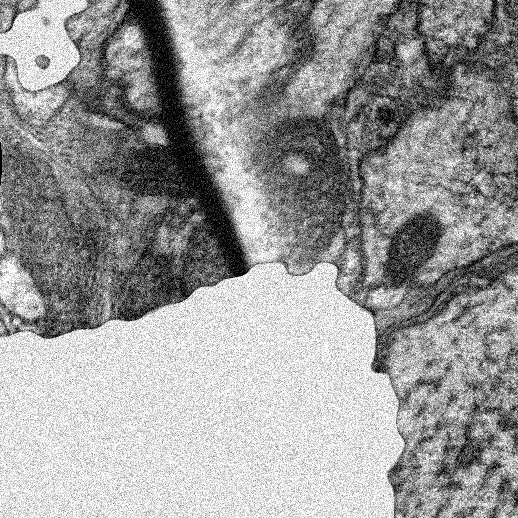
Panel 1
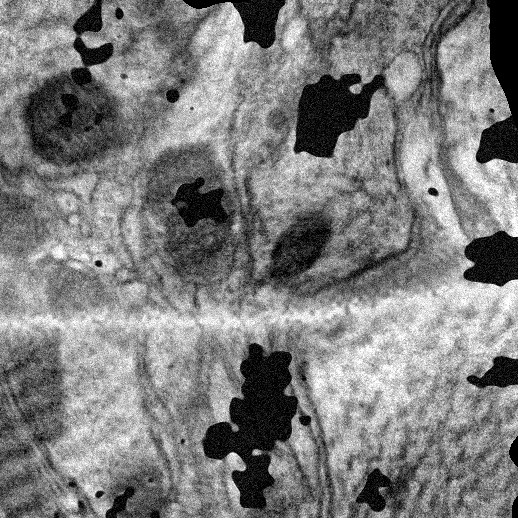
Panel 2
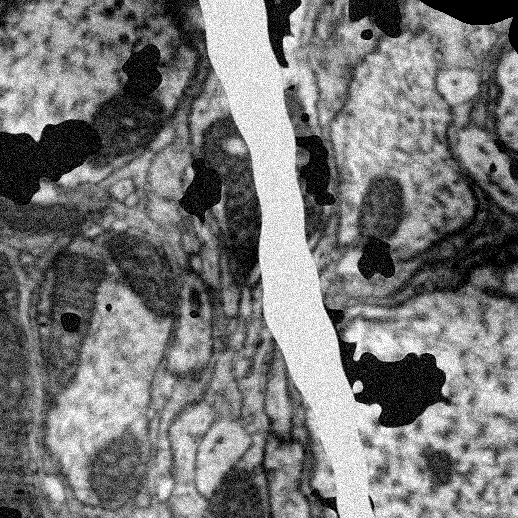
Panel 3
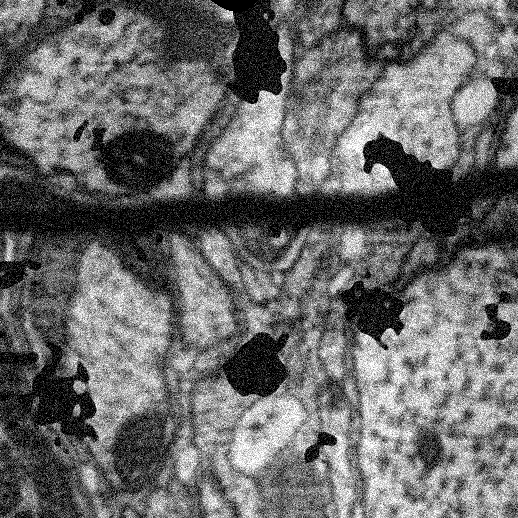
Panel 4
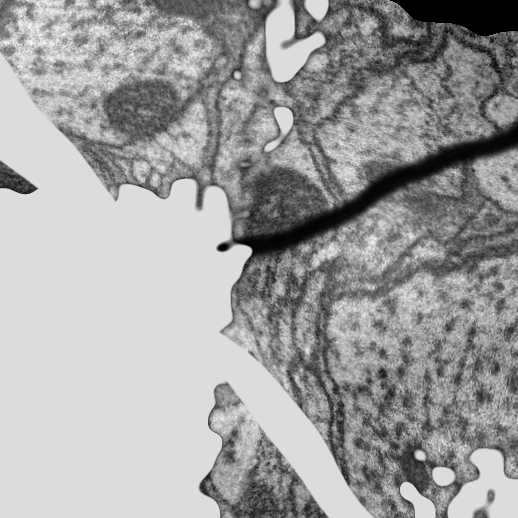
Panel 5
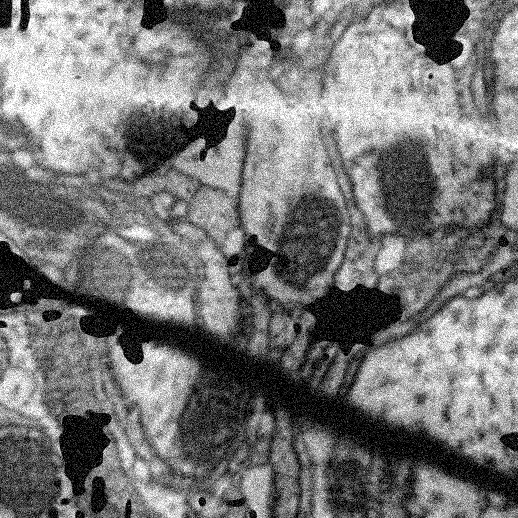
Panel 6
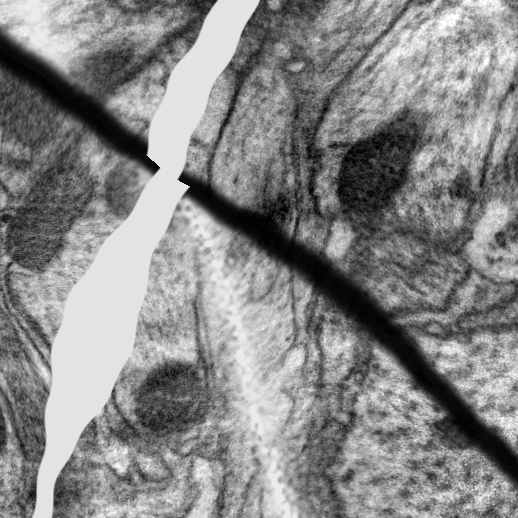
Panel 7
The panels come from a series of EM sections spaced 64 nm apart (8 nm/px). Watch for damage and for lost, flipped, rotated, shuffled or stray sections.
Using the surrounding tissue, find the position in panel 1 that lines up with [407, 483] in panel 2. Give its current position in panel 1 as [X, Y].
[469, 464]

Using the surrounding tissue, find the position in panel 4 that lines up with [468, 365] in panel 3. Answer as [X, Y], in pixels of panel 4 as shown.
[465, 339]

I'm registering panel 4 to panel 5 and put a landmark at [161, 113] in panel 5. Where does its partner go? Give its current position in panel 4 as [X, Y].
[150, 163]

